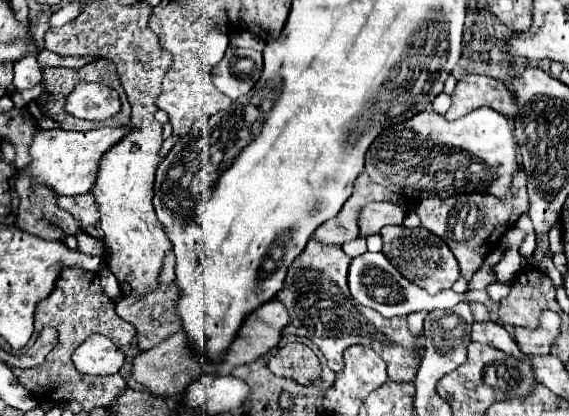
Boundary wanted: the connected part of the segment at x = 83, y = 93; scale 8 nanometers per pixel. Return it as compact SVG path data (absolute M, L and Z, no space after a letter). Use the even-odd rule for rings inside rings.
M79 84L65 102L65 112L83 120L107 120L121 110L119 94L105 84Z

